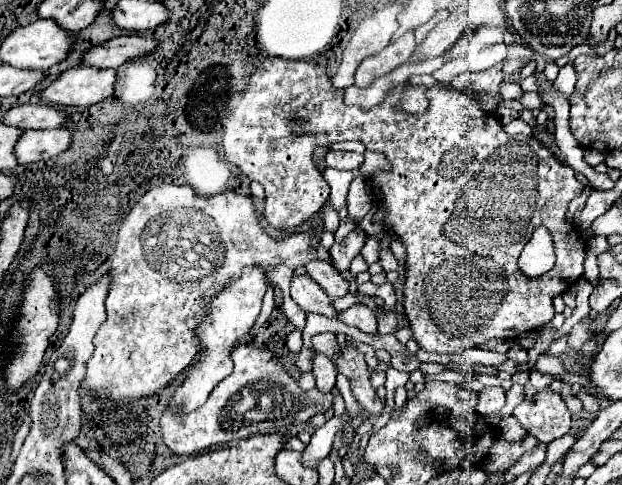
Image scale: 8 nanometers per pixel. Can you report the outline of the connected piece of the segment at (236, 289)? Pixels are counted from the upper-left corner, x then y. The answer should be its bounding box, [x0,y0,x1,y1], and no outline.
[169,268,267,414]

